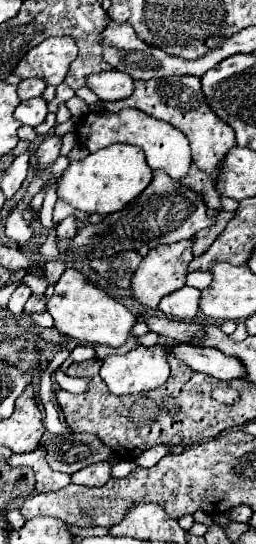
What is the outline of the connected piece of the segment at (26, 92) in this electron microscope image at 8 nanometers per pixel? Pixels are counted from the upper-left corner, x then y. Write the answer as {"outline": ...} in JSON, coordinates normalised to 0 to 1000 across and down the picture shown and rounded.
{"outline":[[[113,143],[113,147],[82,147],[82,154],[66,158],[66,173],[82,184],[113,184],[113,180],[160,176],[176,162],[184,162],[184,151],[168,151],[160,143]]]}

